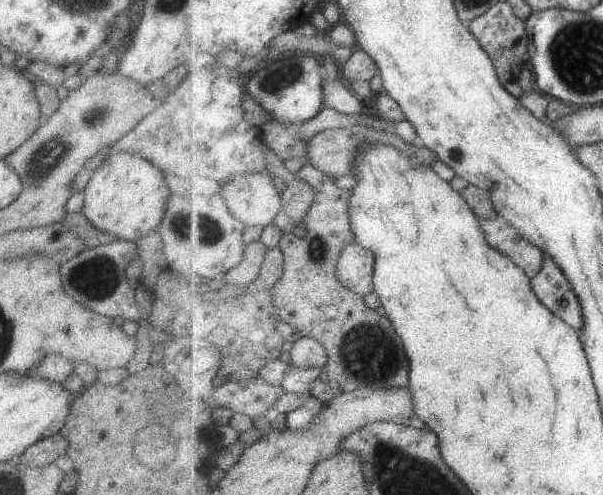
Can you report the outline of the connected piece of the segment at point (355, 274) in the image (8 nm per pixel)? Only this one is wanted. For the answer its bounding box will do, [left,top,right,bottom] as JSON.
[339,242,376,297]

